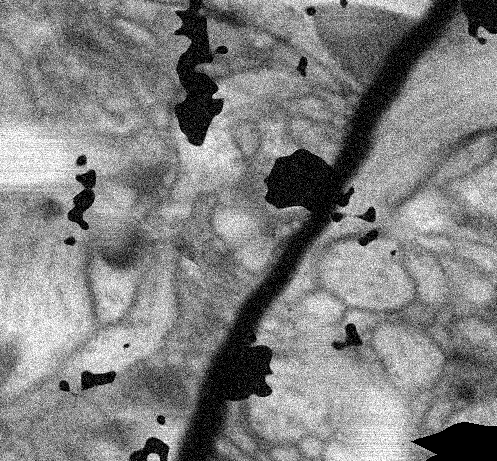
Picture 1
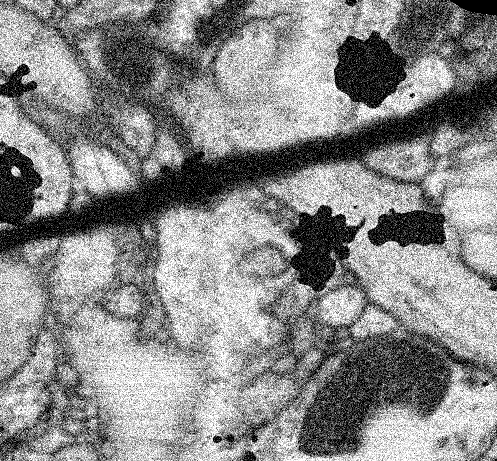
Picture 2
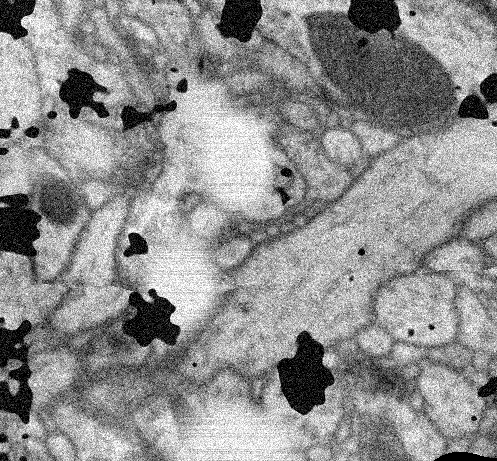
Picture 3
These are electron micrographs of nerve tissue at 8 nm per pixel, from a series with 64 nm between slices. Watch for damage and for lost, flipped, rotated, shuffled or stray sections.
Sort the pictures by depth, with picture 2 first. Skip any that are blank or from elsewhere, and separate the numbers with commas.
2, 3, 1

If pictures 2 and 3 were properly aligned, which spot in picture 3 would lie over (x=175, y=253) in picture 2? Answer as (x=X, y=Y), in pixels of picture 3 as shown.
(x=178, y=154)

